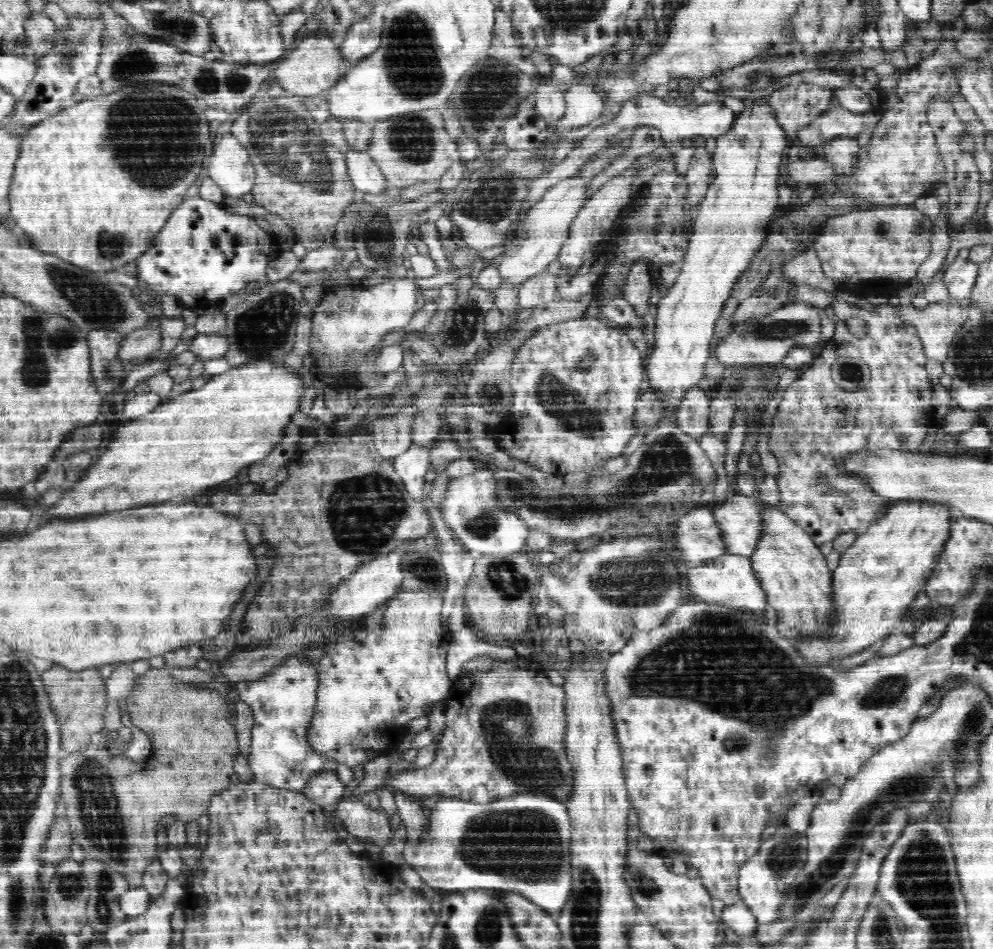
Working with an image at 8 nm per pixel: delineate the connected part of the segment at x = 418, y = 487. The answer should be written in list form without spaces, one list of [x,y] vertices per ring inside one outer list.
[[[414,444],[414,446],[410,446],[410,450],[406,454],[401,454],[392,460],[394,460],[395,471],[404,483],[408,496],[412,500],[422,503],[424,491],[429,490],[426,474],[432,468],[428,448]]]

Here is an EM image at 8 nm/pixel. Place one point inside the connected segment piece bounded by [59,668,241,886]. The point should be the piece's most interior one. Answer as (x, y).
(114, 804)

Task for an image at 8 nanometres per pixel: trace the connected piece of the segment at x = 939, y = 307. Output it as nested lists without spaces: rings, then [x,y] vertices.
[[[912,277],[905,287],[899,289],[900,302],[904,302],[904,316],[918,325],[919,337],[923,342],[927,358],[932,358],[932,360],[943,363],[948,358],[949,347],[955,338],[958,326],[960,326],[964,320],[970,318],[970,314],[968,314],[967,311],[969,300],[949,299],[945,302],[929,304],[923,310],[916,309],[912,306],[911,302],[918,290],[920,290],[920,283],[918,283],[916,279],[917,277]]]

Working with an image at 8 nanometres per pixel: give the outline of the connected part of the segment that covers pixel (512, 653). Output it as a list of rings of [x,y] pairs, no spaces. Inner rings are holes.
[[[470,626],[449,633],[447,668],[450,678],[457,678],[467,662],[490,656],[500,662],[517,659],[518,648],[506,648],[499,641],[480,638]]]

